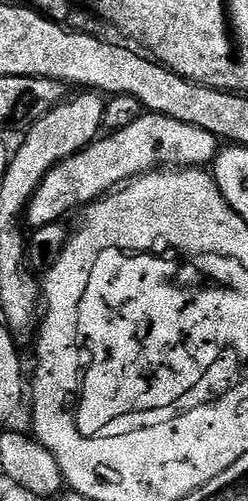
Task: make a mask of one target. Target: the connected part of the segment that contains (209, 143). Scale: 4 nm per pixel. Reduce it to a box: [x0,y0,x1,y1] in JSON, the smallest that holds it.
[25,112,219,230]

